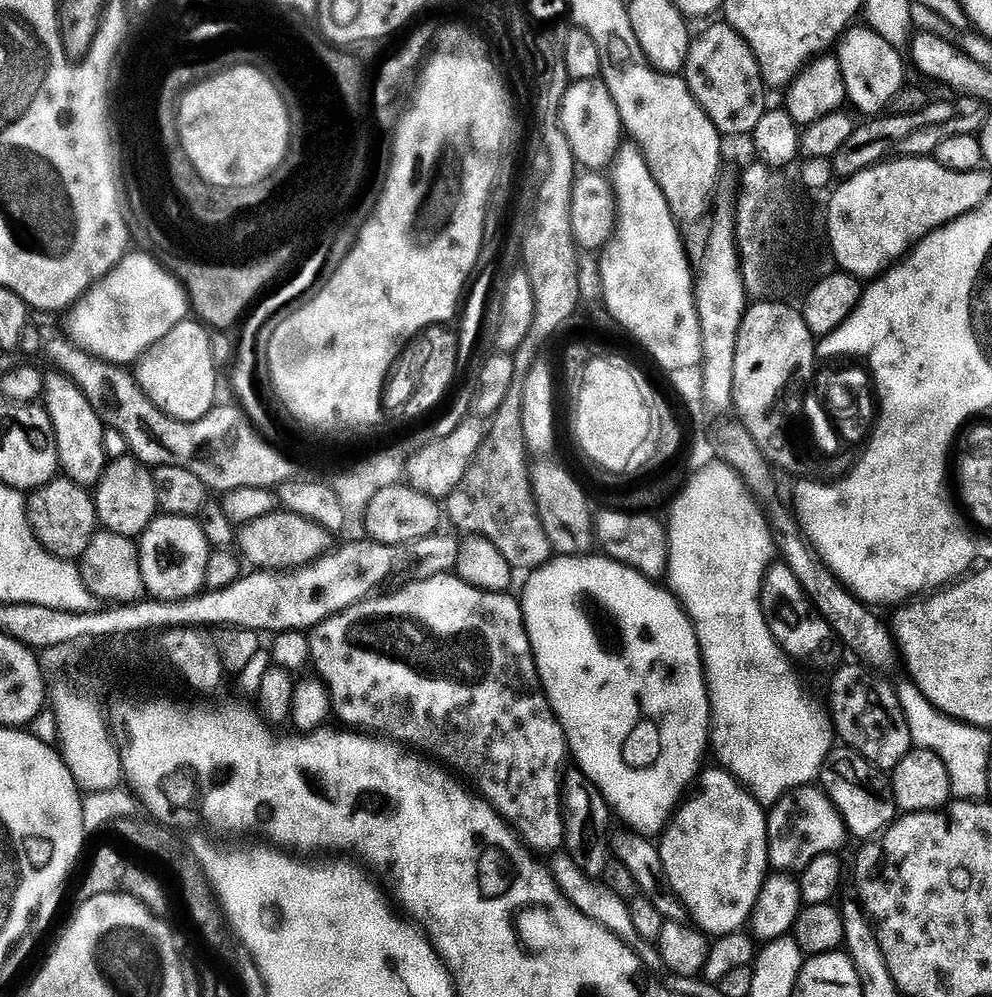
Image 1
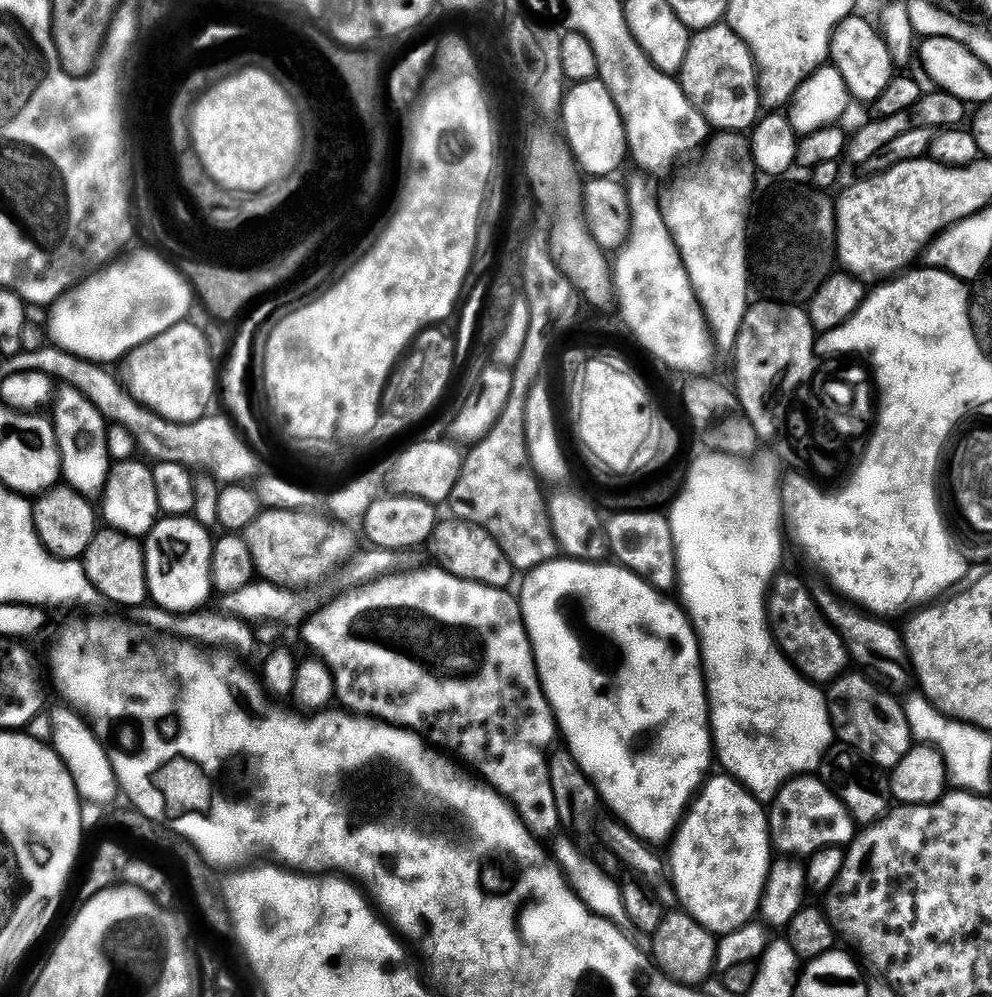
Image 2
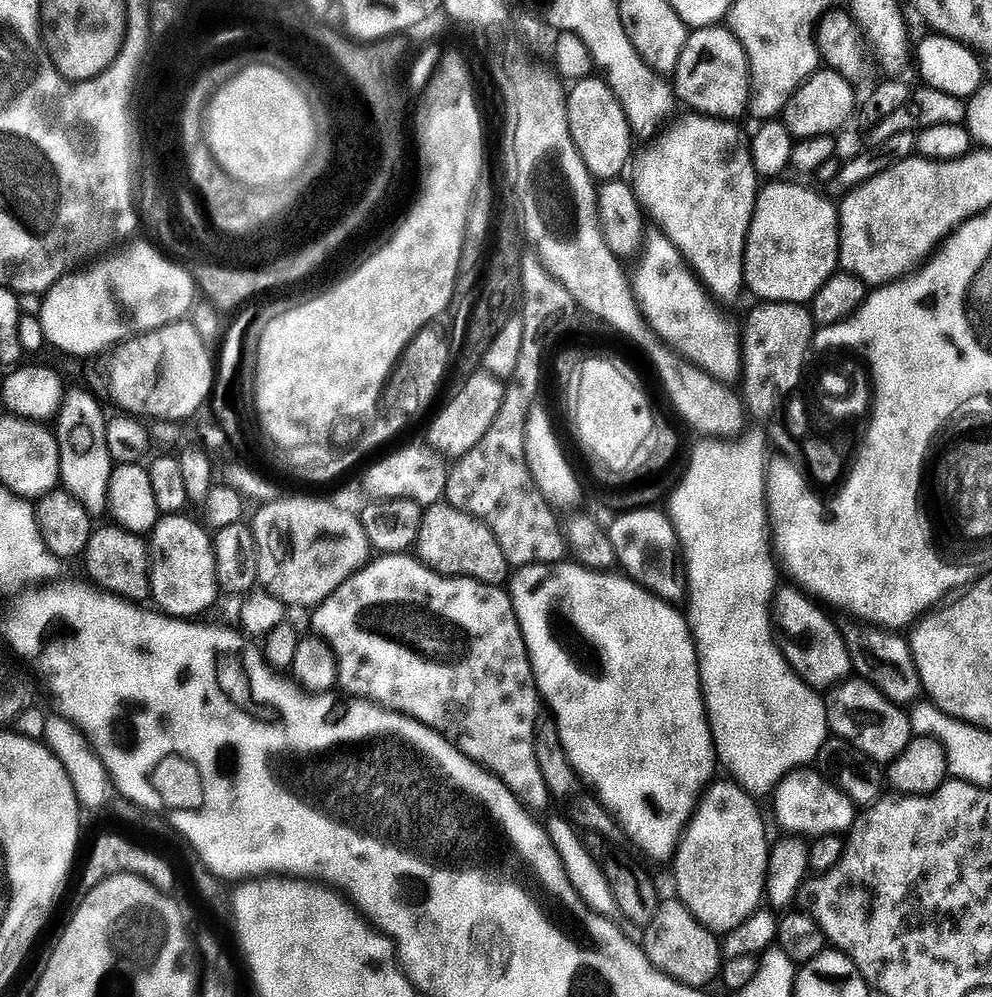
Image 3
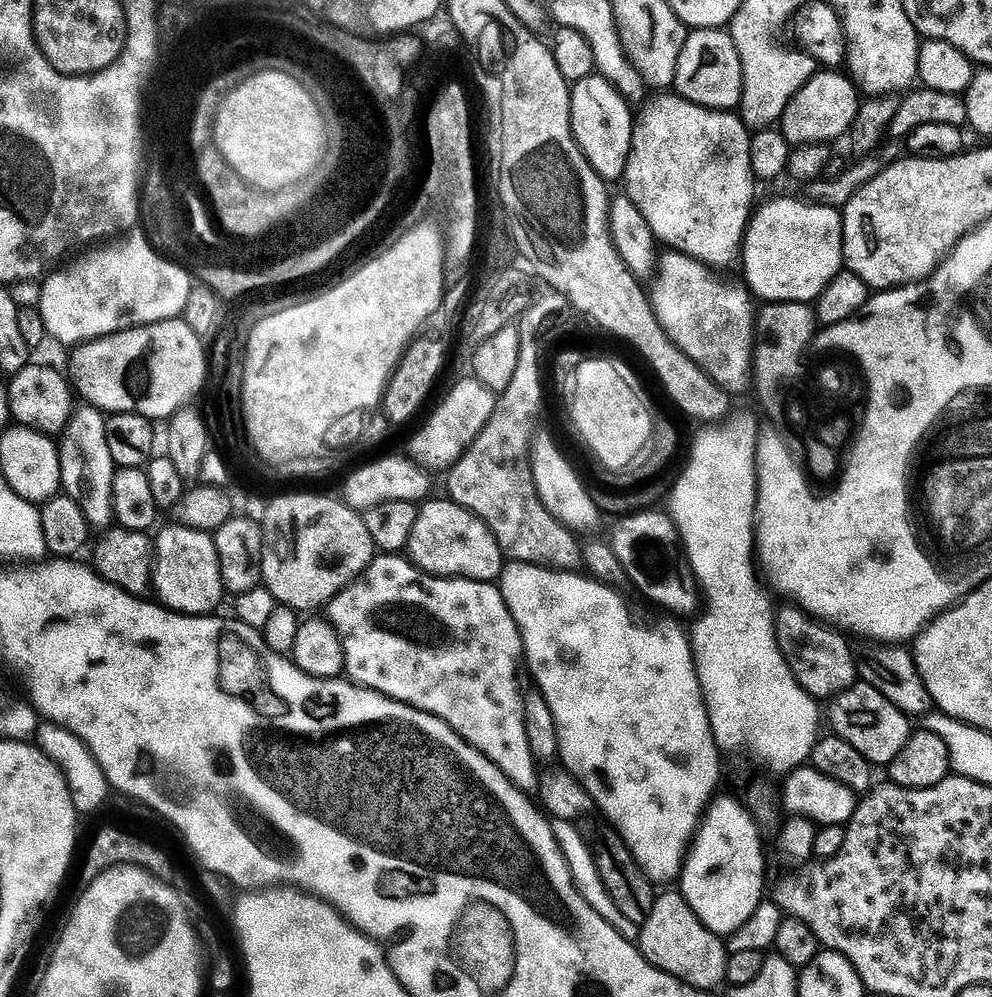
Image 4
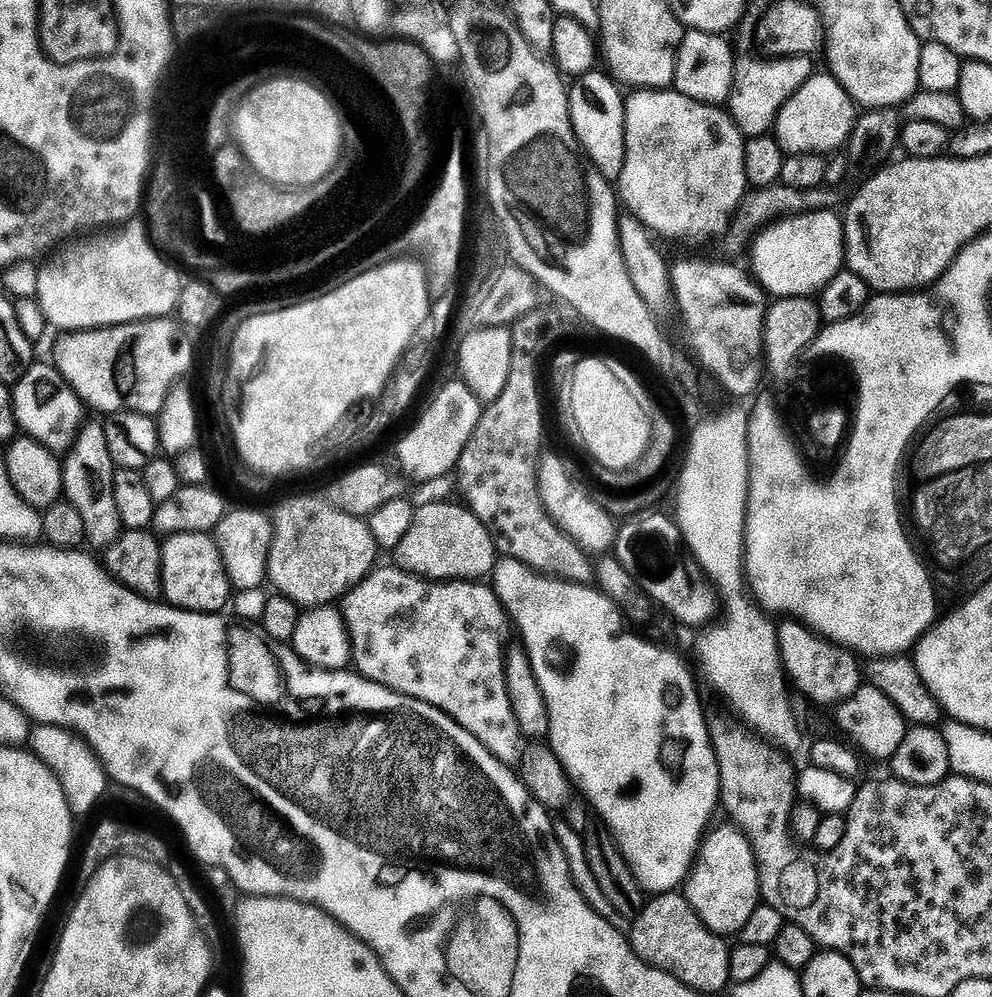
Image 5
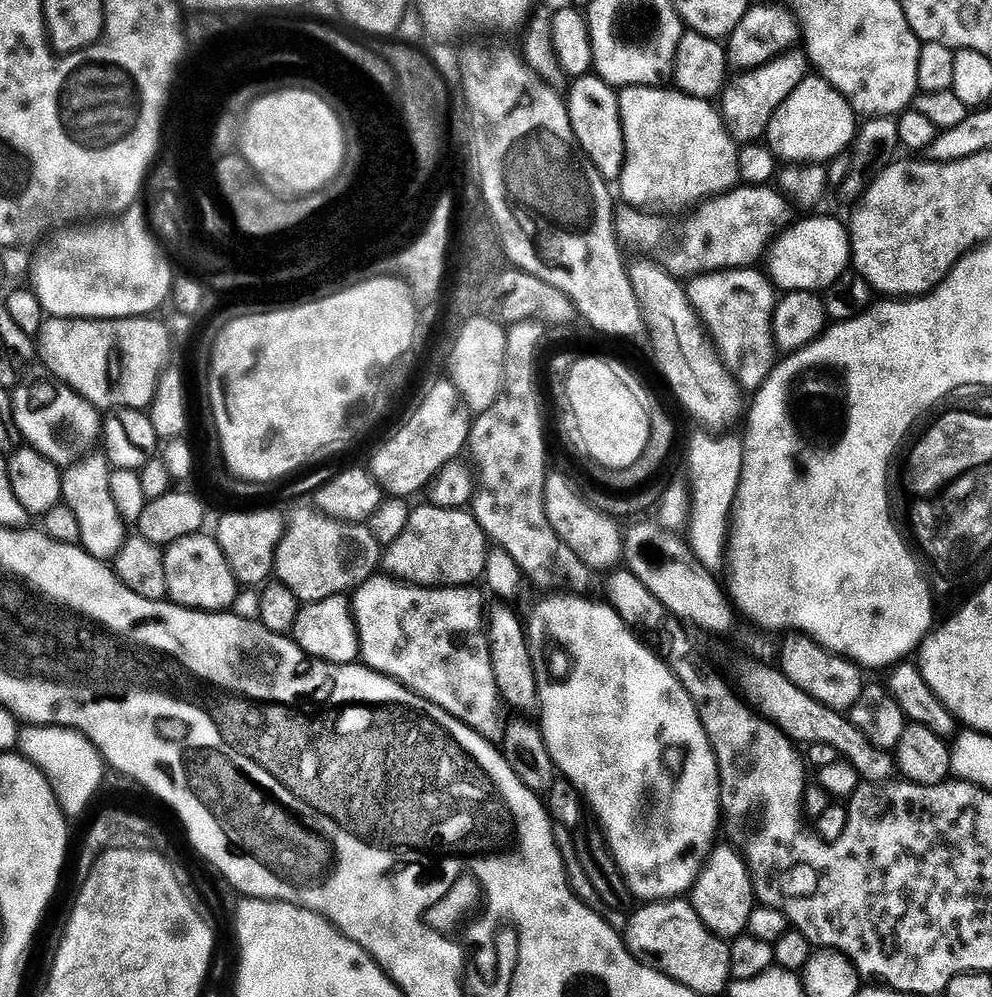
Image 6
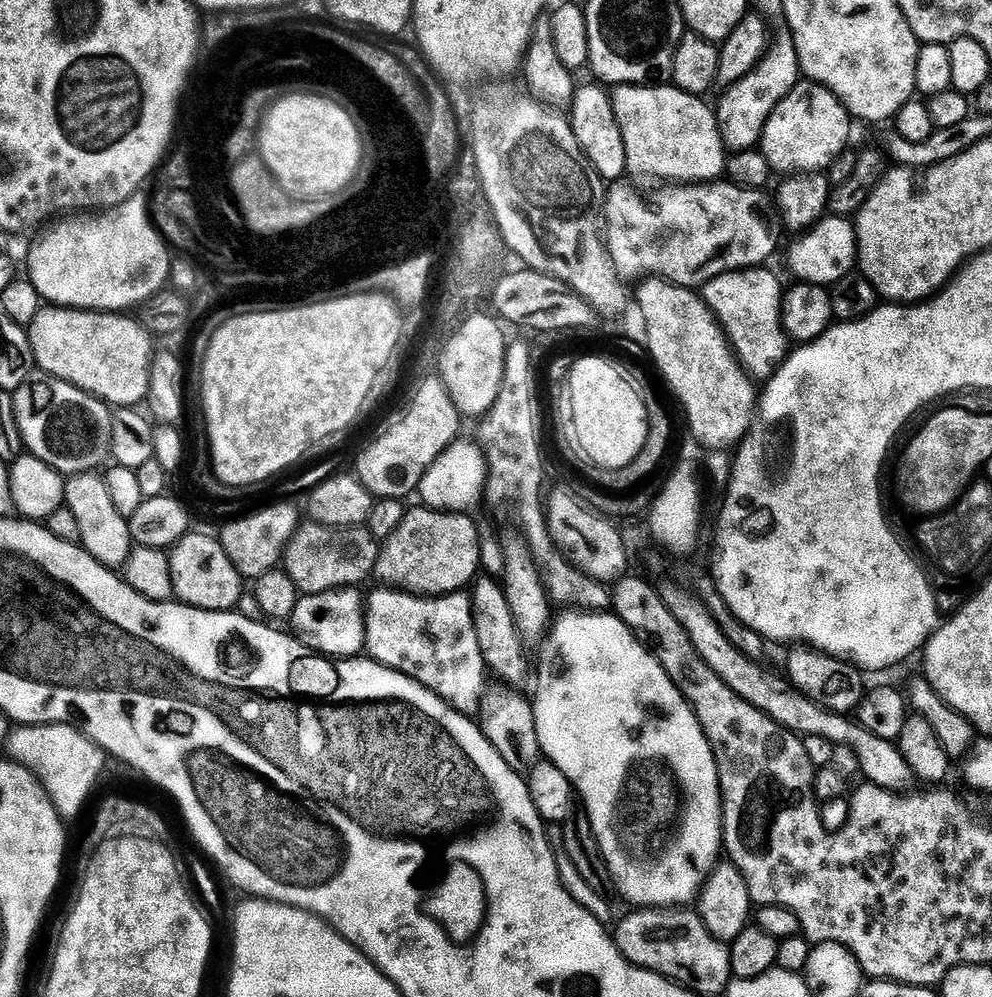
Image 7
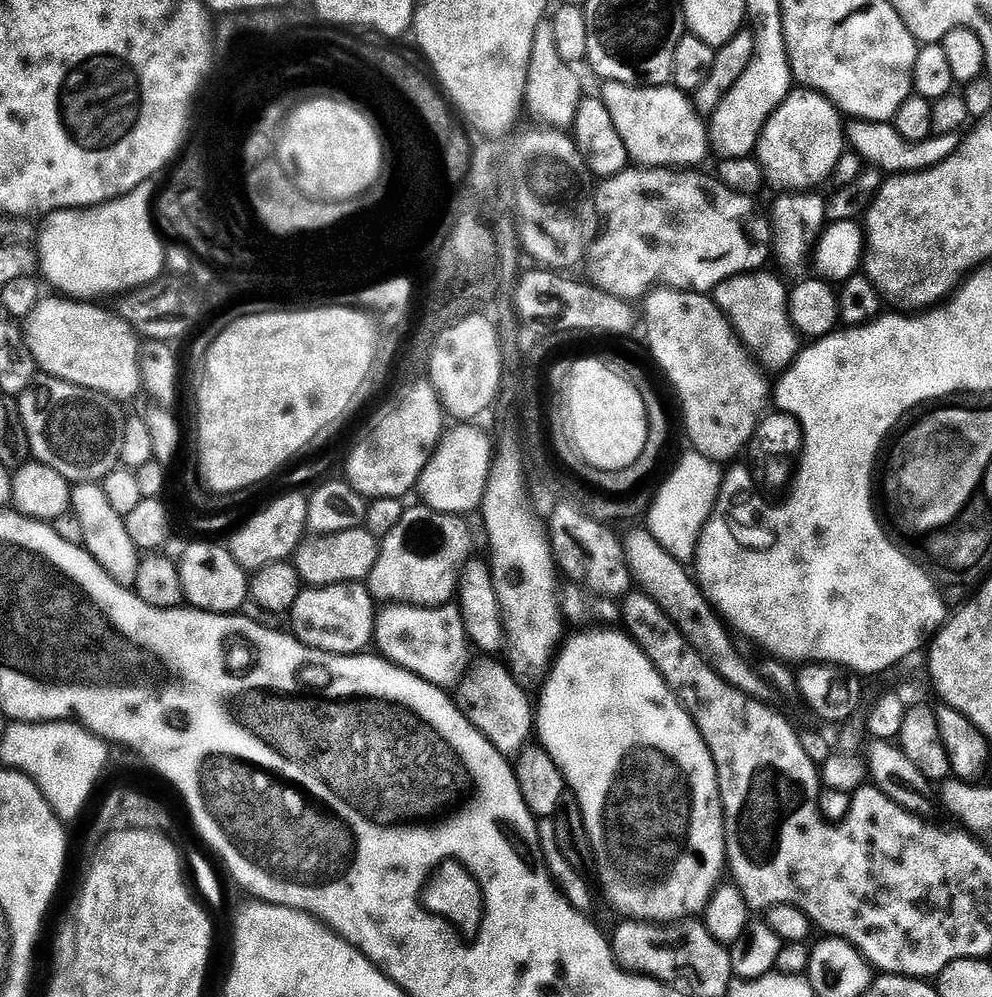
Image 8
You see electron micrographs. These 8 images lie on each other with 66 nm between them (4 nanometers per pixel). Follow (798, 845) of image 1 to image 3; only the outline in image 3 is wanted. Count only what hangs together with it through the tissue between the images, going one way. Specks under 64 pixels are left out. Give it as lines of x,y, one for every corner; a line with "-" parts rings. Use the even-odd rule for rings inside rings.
796,769
780,781
774,793
777,822
785,828
785,833
799,834
806,838
847,833
858,819
857,805
826,776
812,770

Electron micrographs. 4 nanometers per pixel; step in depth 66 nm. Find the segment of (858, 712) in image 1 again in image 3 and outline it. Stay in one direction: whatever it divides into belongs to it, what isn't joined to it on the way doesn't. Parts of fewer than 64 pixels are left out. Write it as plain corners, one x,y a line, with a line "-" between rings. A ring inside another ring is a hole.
849,678
827,693
828,726
833,737
847,742
881,766
887,766
906,750
913,738
909,713
890,702
869,680

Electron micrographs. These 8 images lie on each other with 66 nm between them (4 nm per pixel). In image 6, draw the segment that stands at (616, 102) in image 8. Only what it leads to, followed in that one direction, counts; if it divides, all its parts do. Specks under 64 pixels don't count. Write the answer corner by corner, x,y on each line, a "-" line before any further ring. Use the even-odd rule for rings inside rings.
626,88
619,93
620,98
620,121
622,122
622,130
624,131
624,169
618,181
618,187
624,201
627,205
636,209
647,209
647,204
652,204
655,200
692,200
695,196
701,198
712,198
717,194
727,193
741,183
740,171
738,170
738,160
736,153
738,145
732,136
728,133
728,128
724,125
723,115
718,111
715,103
699,100
693,96
686,96
679,90
669,90
663,88

